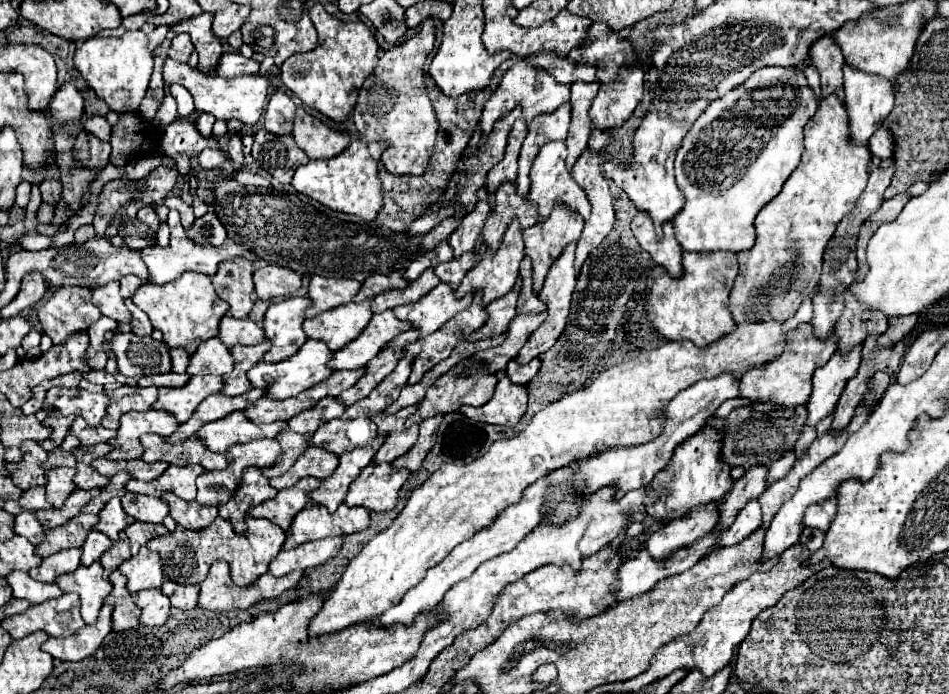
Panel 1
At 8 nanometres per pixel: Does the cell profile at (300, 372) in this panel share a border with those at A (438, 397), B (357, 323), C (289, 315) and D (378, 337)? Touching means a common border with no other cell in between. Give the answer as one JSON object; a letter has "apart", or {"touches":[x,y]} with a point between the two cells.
{"A":"apart","B":{"touches":[322,341]},"C":{"touches":[287,357]},"D":{"touches":[328,364]}}

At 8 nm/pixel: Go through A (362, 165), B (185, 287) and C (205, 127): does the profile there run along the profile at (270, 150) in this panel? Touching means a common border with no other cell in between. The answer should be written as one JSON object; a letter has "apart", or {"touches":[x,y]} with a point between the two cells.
{"A":{"touches":[296,170]},"B":"apart","C":"apart"}

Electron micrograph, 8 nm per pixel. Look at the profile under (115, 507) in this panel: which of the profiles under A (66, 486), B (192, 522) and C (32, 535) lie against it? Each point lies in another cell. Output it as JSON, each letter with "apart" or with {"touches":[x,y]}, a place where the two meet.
{"A":"apart","B":"apart","C":"apart"}

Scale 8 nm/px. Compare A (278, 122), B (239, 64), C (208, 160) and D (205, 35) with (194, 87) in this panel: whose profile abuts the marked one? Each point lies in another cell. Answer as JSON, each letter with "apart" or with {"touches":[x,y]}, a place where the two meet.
{"A":{"touches":[265,104]},"B":{"touches":[236,76]},"C":"apart","D":{"touches":[204,72]}}

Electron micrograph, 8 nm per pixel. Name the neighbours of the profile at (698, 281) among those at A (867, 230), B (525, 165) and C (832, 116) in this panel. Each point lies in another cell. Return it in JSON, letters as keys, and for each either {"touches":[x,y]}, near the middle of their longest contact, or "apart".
{"A":"apart","B":"apart","C":{"touches":[729,310]}}

